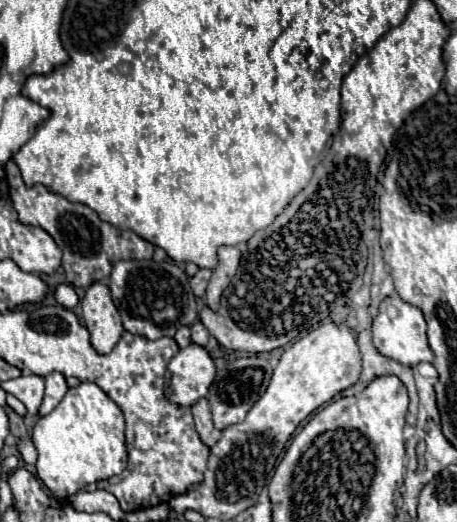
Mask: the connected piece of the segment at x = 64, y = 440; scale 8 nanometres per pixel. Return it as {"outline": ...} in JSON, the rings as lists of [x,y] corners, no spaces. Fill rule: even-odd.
{"outline":[[[81,382],[77,388],[69,388],[61,404],[49,416],[39,418],[33,428],[33,444],[39,454],[35,464],[39,480],[53,498],[67,500],[87,484],[121,474],[127,466],[123,430],[123,412],[97,384]]]}

